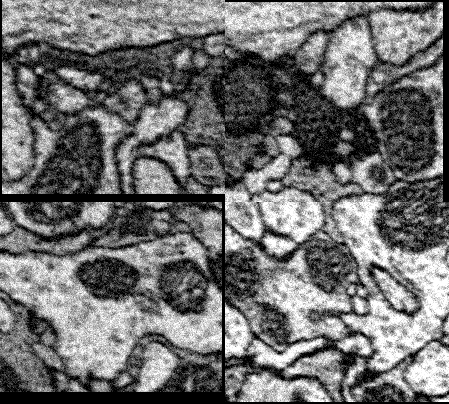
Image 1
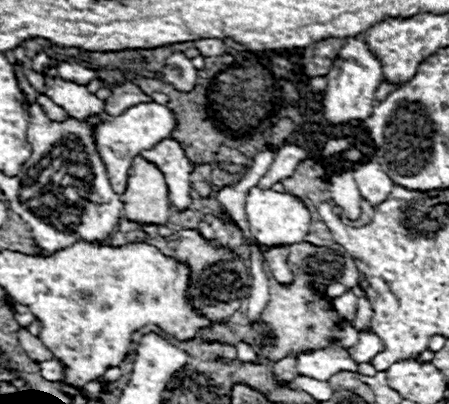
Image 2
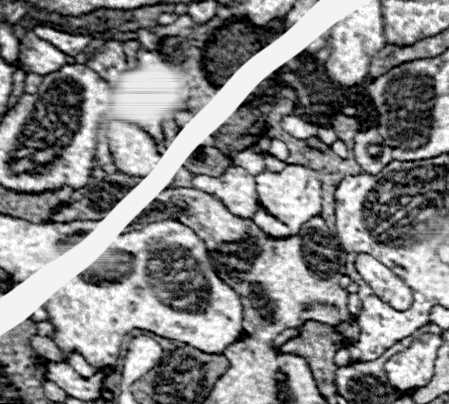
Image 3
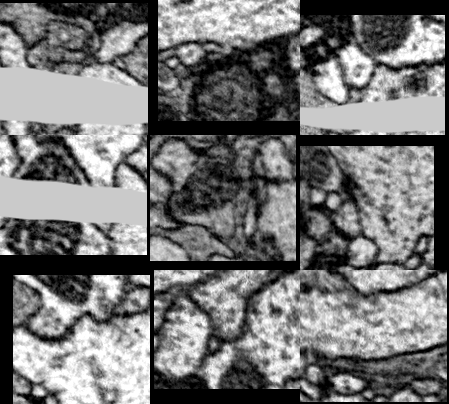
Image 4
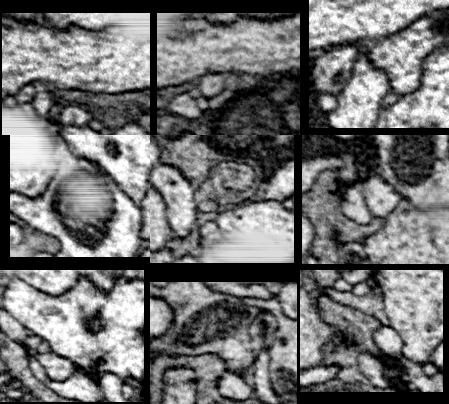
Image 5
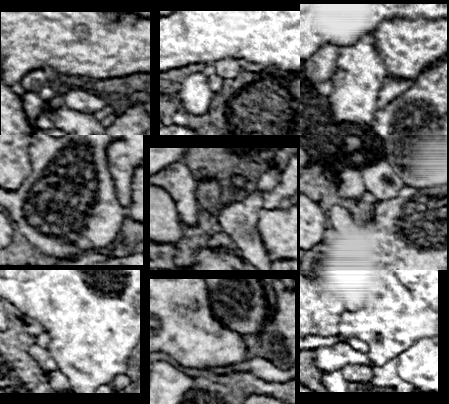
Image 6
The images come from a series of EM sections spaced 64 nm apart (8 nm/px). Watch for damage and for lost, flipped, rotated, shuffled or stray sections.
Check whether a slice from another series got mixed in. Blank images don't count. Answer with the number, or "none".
none

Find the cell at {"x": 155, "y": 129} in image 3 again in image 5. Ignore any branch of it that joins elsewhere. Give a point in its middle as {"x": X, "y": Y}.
{"x": 177, "y": 195}

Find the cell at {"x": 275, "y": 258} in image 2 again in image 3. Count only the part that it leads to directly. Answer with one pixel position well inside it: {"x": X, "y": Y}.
{"x": 273, "y": 228}

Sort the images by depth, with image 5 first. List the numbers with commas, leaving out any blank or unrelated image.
5, 4, 2, 6, 1, 3

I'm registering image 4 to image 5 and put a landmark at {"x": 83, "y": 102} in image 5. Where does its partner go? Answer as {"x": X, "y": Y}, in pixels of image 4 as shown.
{"x": 353, "y": 374}

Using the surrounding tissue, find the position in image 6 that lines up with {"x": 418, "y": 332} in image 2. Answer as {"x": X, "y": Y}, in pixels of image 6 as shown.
{"x": 424, "y": 323}

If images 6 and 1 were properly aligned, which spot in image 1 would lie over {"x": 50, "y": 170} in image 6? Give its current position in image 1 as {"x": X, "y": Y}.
{"x": 51, "y": 166}

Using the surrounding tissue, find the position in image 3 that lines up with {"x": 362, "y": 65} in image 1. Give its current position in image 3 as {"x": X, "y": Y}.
{"x": 366, "y": 54}

